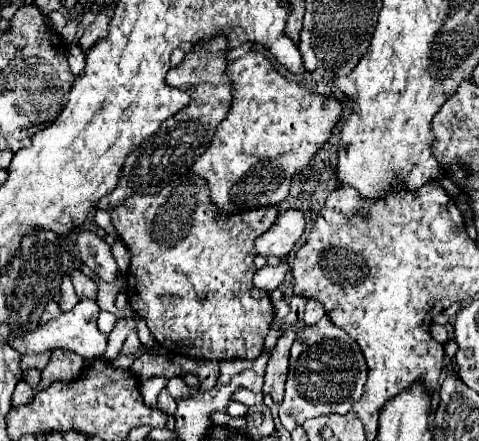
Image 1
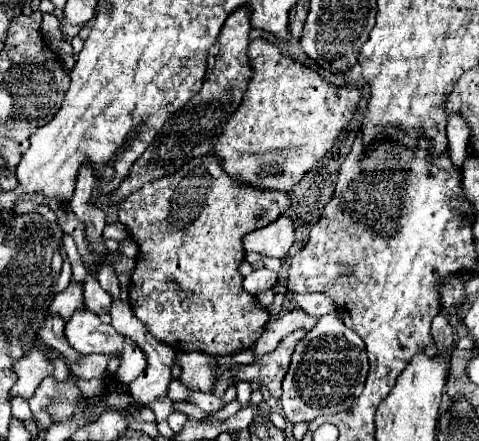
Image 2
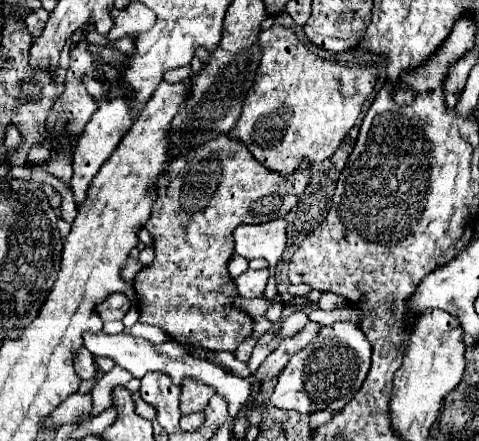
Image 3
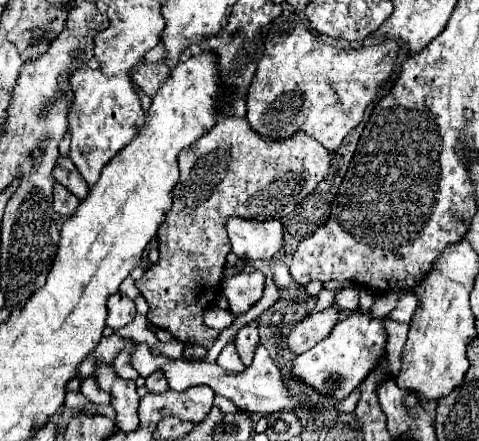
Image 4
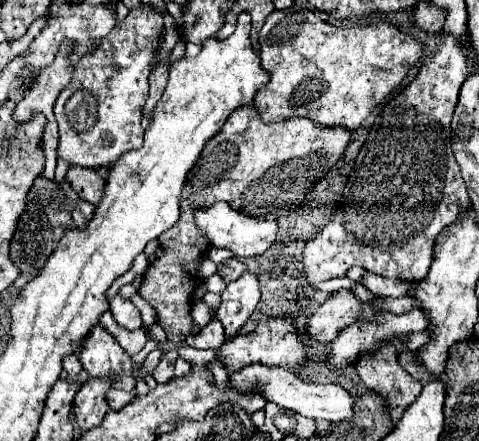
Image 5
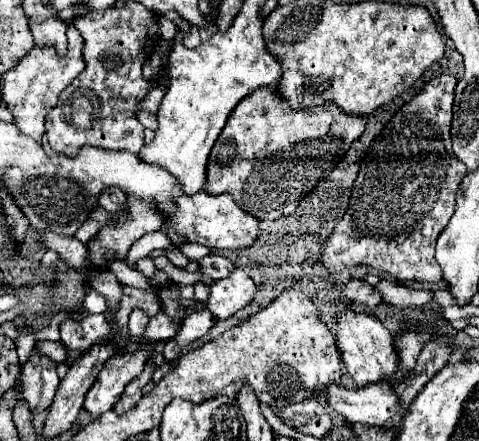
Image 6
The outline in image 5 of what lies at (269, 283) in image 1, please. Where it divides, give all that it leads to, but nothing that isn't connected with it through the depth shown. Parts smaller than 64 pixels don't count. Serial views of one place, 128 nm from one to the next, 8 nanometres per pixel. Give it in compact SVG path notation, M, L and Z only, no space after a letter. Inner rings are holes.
M244 272L238 280L230 282L222 292L222 304L216 310L218 318L222 318L226 338L232 336L254 312L260 300L260 286L254 274Z

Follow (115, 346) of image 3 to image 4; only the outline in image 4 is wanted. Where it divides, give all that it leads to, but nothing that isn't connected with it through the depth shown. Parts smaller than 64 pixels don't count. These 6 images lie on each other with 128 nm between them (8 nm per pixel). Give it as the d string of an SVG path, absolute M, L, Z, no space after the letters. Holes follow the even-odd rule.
M140 344L138 350L132 356L132 364L138 370L140 376L150 376L154 370L164 370L168 384L172 390L182 392L190 386L200 386L206 384L210 386L218 396L230 398L238 408L248 410L248 412L262 412L262 414L272 414L272 412L284 412L284 410L304 410L308 414L318 414L320 408L316 404L302 404L286 386L286 380L280 372L280 368L272 362L268 350L260 344L260 350L256 350L256 356L252 364L244 372L230 372L220 368L218 364L210 364L204 360L188 360L188 358L164 358L164 356L152 356L150 348L146 344Z

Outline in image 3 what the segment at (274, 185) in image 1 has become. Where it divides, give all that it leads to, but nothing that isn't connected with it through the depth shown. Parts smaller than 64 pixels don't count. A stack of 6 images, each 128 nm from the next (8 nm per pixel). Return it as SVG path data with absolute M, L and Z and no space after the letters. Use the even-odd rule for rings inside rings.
M280 24L262 30L258 42L262 46L262 60L256 72L254 86L248 90L248 96L244 100L242 116L236 122L236 126L230 130L232 138L242 140L248 146L248 150L254 156L258 156L262 164L266 164L268 168L280 174L288 174L296 170L300 158L306 158L310 164L330 158L340 146L342 138L356 124L362 104L374 92L378 80L378 66L364 68L364 66L344 64L338 60L324 60L316 56L302 40L298 40L298 36L290 28L282 28Z

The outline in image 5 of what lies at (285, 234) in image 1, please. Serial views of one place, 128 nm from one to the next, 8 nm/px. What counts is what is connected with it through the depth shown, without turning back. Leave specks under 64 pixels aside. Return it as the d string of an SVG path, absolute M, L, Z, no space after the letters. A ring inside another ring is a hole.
M216 202L214 206L208 208L196 208L194 210L196 226L202 230L202 234L208 238L212 246L226 248L234 256L258 256L264 254L276 240L278 224L276 222L266 222L266 220L256 220L250 216L244 216L230 208L228 202Z

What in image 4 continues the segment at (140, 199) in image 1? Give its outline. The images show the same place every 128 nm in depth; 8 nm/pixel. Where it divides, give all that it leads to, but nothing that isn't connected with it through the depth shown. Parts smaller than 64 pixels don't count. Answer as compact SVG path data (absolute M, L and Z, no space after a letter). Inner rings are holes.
M228 116L220 118L218 124L198 140L188 152L182 152L180 164L180 180L174 188L174 204L172 212L168 212L168 220L164 220L164 228L160 228L158 250L160 260L152 264L146 274L136 282L136 288L150 304L148 320L150 324L168 330L176 340L184 344L198 344L210 348L218 336L216 330L206 328L202 320L204 308L208 308L206 300L214 298L220 292L220 270L226 264L228 254L228 236L224 230L224 222L228 216L242 218L278 218L284 222L298 212L300 202L306 202L318 184L328 176L330 164L334 160L334 152L326 150L312 136L304 132L296 132L290 138L268 140L260 136L244 116Z

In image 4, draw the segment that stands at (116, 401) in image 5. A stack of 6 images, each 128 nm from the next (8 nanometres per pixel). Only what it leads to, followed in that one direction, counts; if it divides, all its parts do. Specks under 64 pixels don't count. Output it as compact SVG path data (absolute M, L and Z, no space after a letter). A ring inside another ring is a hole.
M88 378L88 380L82 382L82 394L84 394L90 402L94 402L94 404L110 404L110 402L112 402L112 396L110 396L108 392L104 392L104 390L96 384L94 378Z

